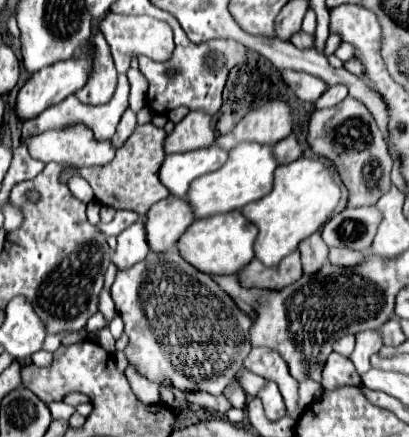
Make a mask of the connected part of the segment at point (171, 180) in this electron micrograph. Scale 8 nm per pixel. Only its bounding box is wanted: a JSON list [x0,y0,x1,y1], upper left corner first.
[160,144,228,198]

